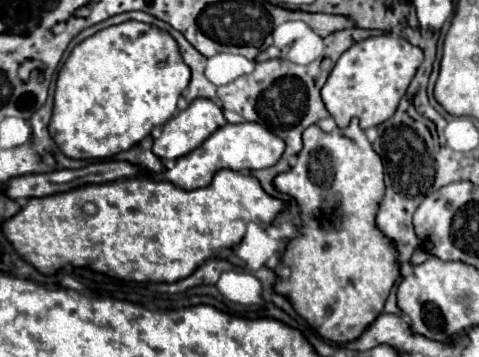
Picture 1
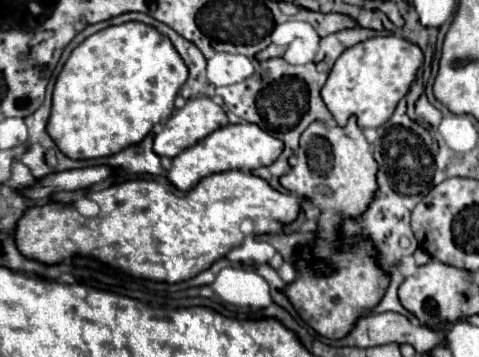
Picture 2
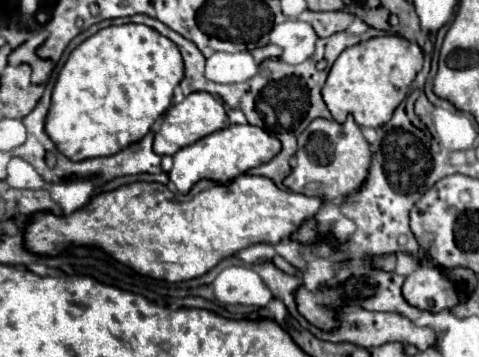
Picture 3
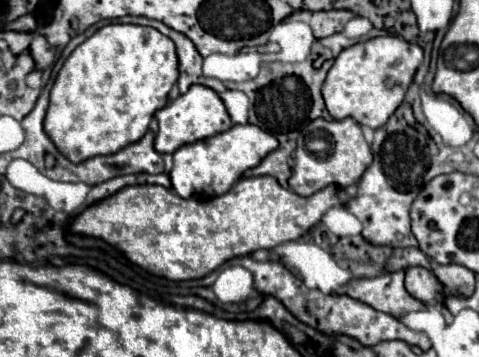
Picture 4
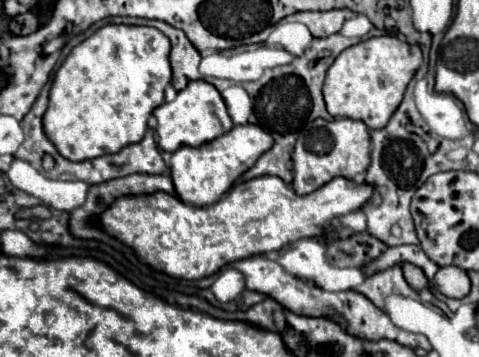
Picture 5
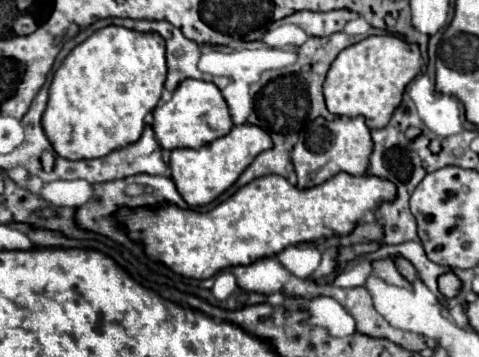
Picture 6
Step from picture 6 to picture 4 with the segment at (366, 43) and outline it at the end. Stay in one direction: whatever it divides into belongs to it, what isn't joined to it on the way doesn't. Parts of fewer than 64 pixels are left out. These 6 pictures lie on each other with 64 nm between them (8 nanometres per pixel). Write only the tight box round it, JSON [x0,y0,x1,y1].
[322,36,422,128]

